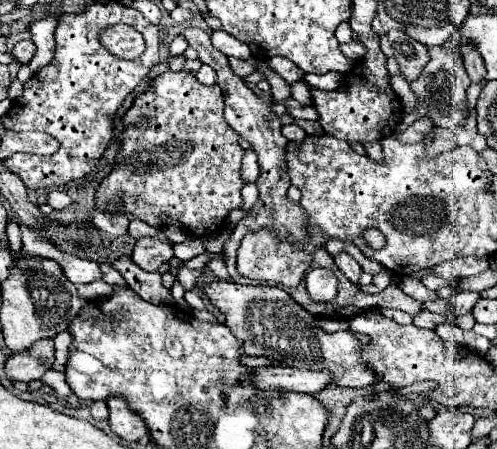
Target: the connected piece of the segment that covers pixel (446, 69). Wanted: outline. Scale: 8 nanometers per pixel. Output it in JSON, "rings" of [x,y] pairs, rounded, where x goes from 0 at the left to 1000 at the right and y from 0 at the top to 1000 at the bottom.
{"rings":[[[865,102],[861,107],[865,134],[849,151],[849,165],[825,183],[837,214],[845,214],[865,241],[861,258],[877,281],[913,285],[913,281],[938,281],[938,254],[934,254],[934,227],[938,227],[938,196],[946,187],[946,174],[934,151],[934,134],[922,111],[897,111],[893,102]]]}

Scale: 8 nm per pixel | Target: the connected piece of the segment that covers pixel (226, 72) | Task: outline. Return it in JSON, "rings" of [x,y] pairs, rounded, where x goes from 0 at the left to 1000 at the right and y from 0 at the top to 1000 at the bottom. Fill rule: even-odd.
{"rings":[[[382,58],[366,71],[374,80],[374,89],[382,94],[386,107],[398,111],[398,125],[410,143],[423,143],[431,156],[435,156],[435,187],[447,192],[447,205],[451,205],[451,218],[455,218],[455,245],[451,245],[451,258],[455,258],[455,272],[483,298],[491,303],[507,334],[519,343],[519,361],[523,361],[523,392],[515,401],[519,410],[519,423],[523,423],[523,445],[511,454],[507,472],[499,486],[491,486],[487,494],[479,494],[479,503],[471,508],[471,521],[467,530],[455,539],[451,548],[451,566],[455,566],[455,592],[459,592],[459,606],[463,615],[471,619],[471,628],[483,628],[487,635],[519,637],[527,628],[519,624],[505,624],[487,615],[479,601],[475,601],[475,557],[487,539],[487,530],[503,517],[515,517],[515,512],[527,512],[527,508],[543,508],[551,512],[551,521],[579,539],[579,530],[596,543],[616,543],[624,539],[624,512],[620,512],[620,481],[616,481],[616,468],[600,454],[600,450],[588,450],[575,441],[575,423],[584,414],[584,396],[579,396],[579,379],[575,379],[575,321],[579,312],[567,303],[563,285],[563,263],[551,258],[551,249],[543,245],[543,227],[519,218],[495,187],[483,169],[475,169],[459,143],[459,129],[435,111],[423,94],[423,76],[419,67],[406,67],[406,62],[394,62],[394,58]]]}

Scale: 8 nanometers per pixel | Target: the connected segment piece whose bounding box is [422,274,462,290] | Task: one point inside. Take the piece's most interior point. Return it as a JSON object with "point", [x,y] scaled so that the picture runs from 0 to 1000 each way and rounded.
{"point":[867,626]}

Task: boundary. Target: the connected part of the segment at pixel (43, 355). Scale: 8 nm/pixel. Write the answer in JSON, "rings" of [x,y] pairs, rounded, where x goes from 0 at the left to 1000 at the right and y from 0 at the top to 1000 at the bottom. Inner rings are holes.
{"rings":[[[105,753],[72,757],[56,780],[28,784],[12,802],[12,837],[20,846],[40,851],[64,851],[72,842],[85,842],[93,824],[101,824],[109,811],[109,762]]]}

